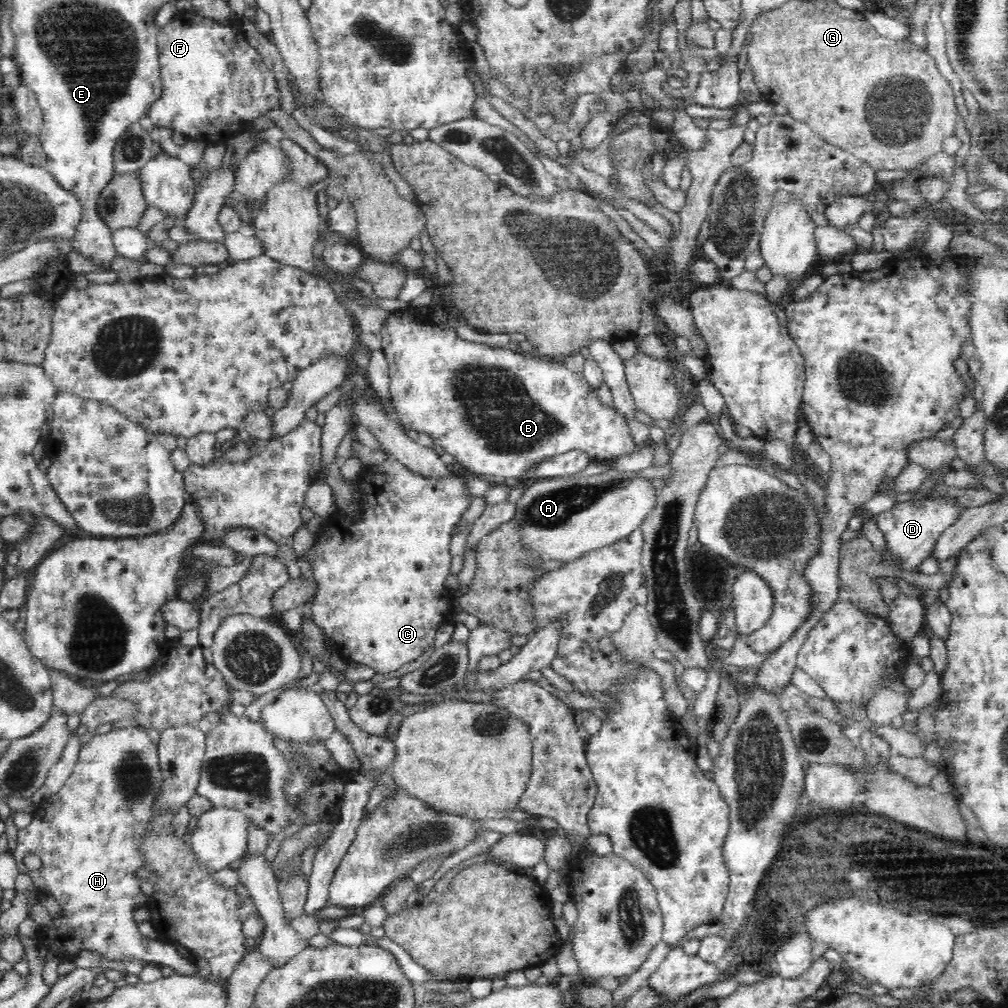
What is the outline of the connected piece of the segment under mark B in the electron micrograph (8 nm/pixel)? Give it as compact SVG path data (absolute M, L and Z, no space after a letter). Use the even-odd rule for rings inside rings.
M408 308L403 311L390 312L388 322L381 330L382 348L385 350L384 353L386 353L389 364L389 400L395 408L397 420L405 428L429 434L435 444L442 446L446 453L455 457L456 463L460 463L461 469L465 469L470 475L484 477L492 475L526 480L531 475L531 470L545 462L545 459L552 459L554 456L564 454L564 452L572 449L582 449L588 452L592 462L597 463L616 460L616 458L630 454L637 449L626 419L616 411L616 407L610 408L608 404L604 404L598 398L596 388L590 386L588 379L584 377L584 373L568 370L565 362L560 362L560 360L548 360L542 356L526 358L524 354L518 354L518 352L508 350L508 348L492 348L484 342L460 340L453 329L440 328L439 325L435 325L430 320L422 322L423 317L420 313L415 313Z

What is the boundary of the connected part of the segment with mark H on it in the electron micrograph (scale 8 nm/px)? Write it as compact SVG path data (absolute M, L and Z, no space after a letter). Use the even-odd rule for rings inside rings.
M130 725L128 728L116 728L106 732L106 734L90 735L88 742L81 746L76 764L73 766L72 772L65 780L65 783L56 791L56 794L50 795L48 799L44 799L40 808L34 810L32 820L25 829L19 829L17 832L17 846L13 852L17 867L19 871L24 874L32 876L34 883L40 894L43 896L52 896L58 904L62 907L60 920L53 920L50 926L44 926L46 938L36 938L42 946L46 946L46 950L52 952L56 957L61 959L71 960L71 958L78 955L80 951L92 952L108 961L124 961L131 962L140 960L143 964L150 964L156 966L168 966L176 971L178 974L194 975L200 974L192 957L184 959L176 951L176 946L172 943L166 943L163 940L152 940L146 938L144 934L140 934L136 920L134 920L134 912L142 907L146 907L146 902L150 900L150 896L144 894L140 889L140 884L143 880L138 878L138 870L146 866L146 849L144 849L144 842L150 836L150 826L154 826L156 816L160 816L162 807L158 805L158 801L162 798L162 786L164 786L164 775L162 775L162 767L160 767L160 759L158 756L160 732L158 729L150 728L144 729L138 725ZM27 854L36 854L42 860L42 866L38 870L30 870L24 865L24 857Z

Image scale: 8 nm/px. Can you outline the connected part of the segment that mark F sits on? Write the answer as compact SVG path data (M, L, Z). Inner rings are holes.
M187 10L182 13L177 13L170 24L166 24L164 28L159 28L158 31L158 53L159 63L162 75L162 96L156 102L152 103L148 117L150 121L157 127L164 127L171 132L180 132L189 141L199 141L203 147L207 147L212 144L224 144L227 145L229 142L240 132L243 132L247 127L252 124L254 119L264 117L269 113L273 113L276 108L281 106L280 90L278 90L278 81L274 71L270 70L270 67L266 65L262 54L258 50L250 45L247 40L246 34L240 28L240 25L236 18L231 16L230 24L219 24L212 18L205 18L199 16L197 13Z

